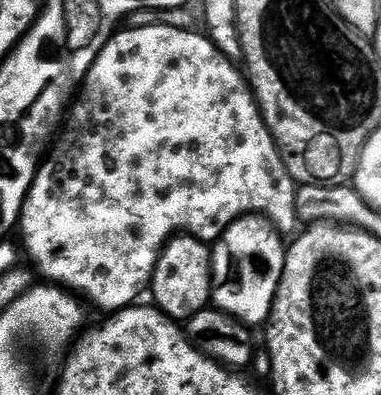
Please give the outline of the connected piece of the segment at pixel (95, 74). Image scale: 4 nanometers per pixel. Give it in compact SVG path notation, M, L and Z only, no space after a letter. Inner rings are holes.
M141 25L138 29L125 29L122 33L113 33L101 48L101 53L93 66L89 68L89 74L76 94L77 102L75 97L68 110L67 120L63 125L66 133L62 132L56 138L47 156L38 164L33 186L25 196L25 205L21 208L19 233L21 229L22 235L25 236L26 254L30 258L39 255L43 263L49 263L49 259L53 259L53 274L48 277L50 282L68 287L78 294L86 293L101 309L127 309L140 298L137 296L140 295L141 288L144 285L146 288L152 282L153 268L161 258L162 249L178 231L184 231L188 236L196 237L198 241L213 243L239 218L260 215L268 219L273 228L282 235L298 232L298 186L293 185L294 174L288 173L285 169L281 153L273 144L273 137L269 134L269 128L265 126L260 109L257 108L251 86L237 68L234 62L218 51L215 43L209 40L204 32L192 33L189 29L176 29L173 25Z

